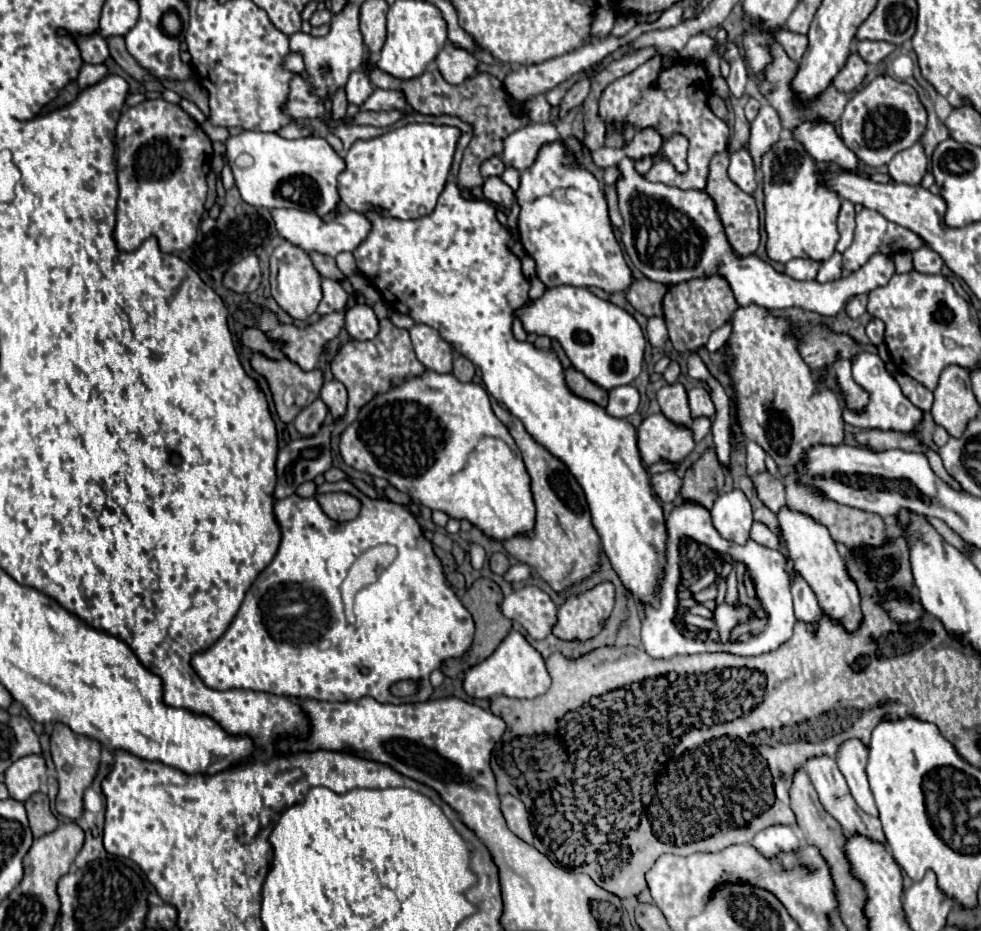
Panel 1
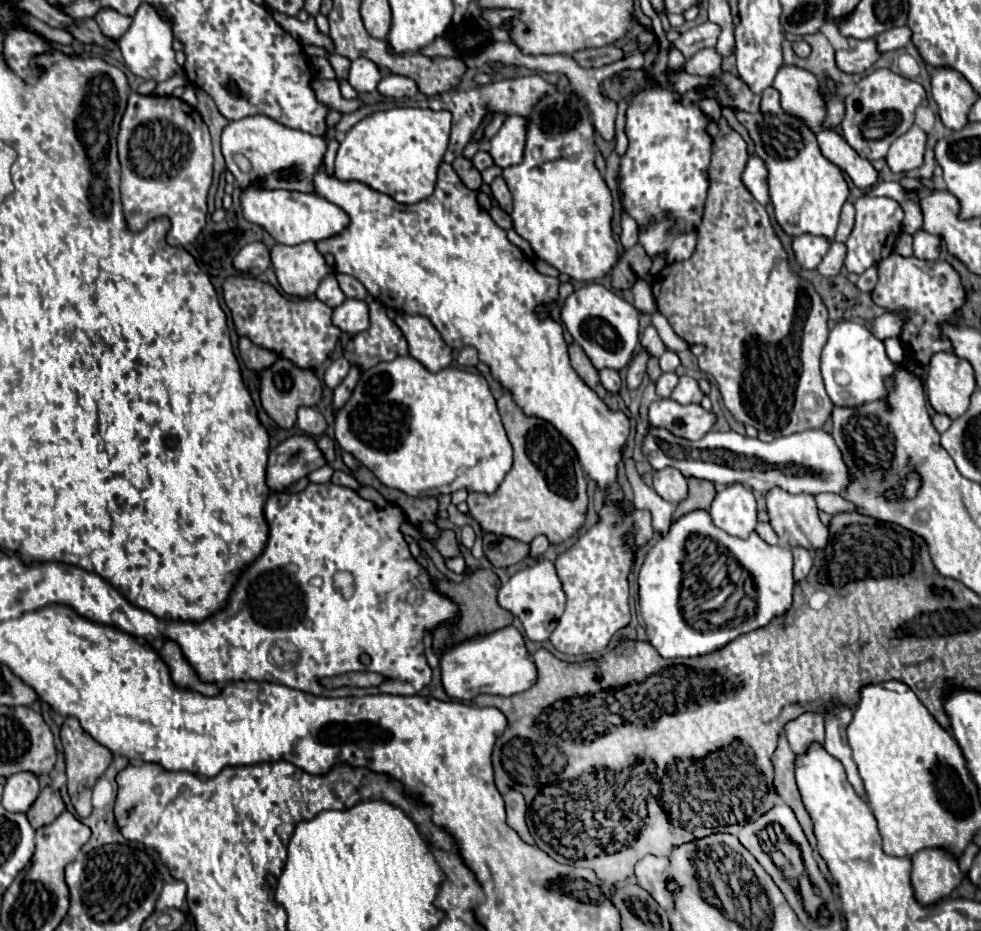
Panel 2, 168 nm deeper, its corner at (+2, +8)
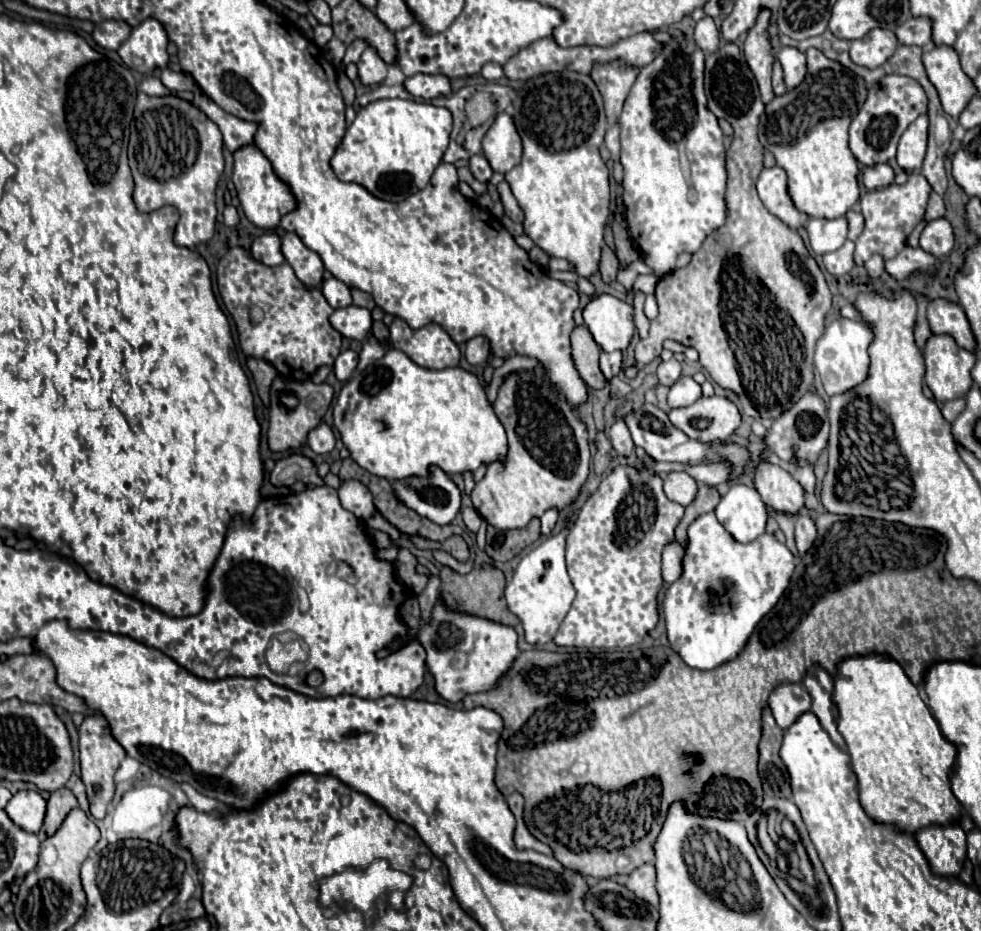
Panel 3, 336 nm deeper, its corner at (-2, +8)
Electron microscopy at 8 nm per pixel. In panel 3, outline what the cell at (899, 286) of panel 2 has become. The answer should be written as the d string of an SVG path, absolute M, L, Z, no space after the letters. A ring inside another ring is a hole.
M905 246L895 258L885 260L885 270L897 280L903 280L913 272L931 272L937 266L939 266L937 258L919 246L917 248Z

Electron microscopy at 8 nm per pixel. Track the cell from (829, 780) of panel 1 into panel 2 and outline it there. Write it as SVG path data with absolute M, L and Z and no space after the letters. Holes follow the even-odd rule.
M803 714L785 726L789 746L797 756L805 754L811 744L825 744L825 720L819 714Z

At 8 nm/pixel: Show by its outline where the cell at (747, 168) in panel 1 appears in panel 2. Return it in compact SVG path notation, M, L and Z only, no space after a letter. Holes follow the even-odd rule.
M749 156L745 170L743 170L743 184L747 190L755 196L757 202L767 204L769 202L769 192L767 192L767 172L765 172L765 162L759 156Z

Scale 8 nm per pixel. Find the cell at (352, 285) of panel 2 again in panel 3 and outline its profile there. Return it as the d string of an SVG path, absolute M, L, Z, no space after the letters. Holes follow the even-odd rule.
M351 290L351 292L353 292L353 304L355 306L367 308L367 310L375 308L375 302L373 302L373 298L367 292L361 292L361 290Z

